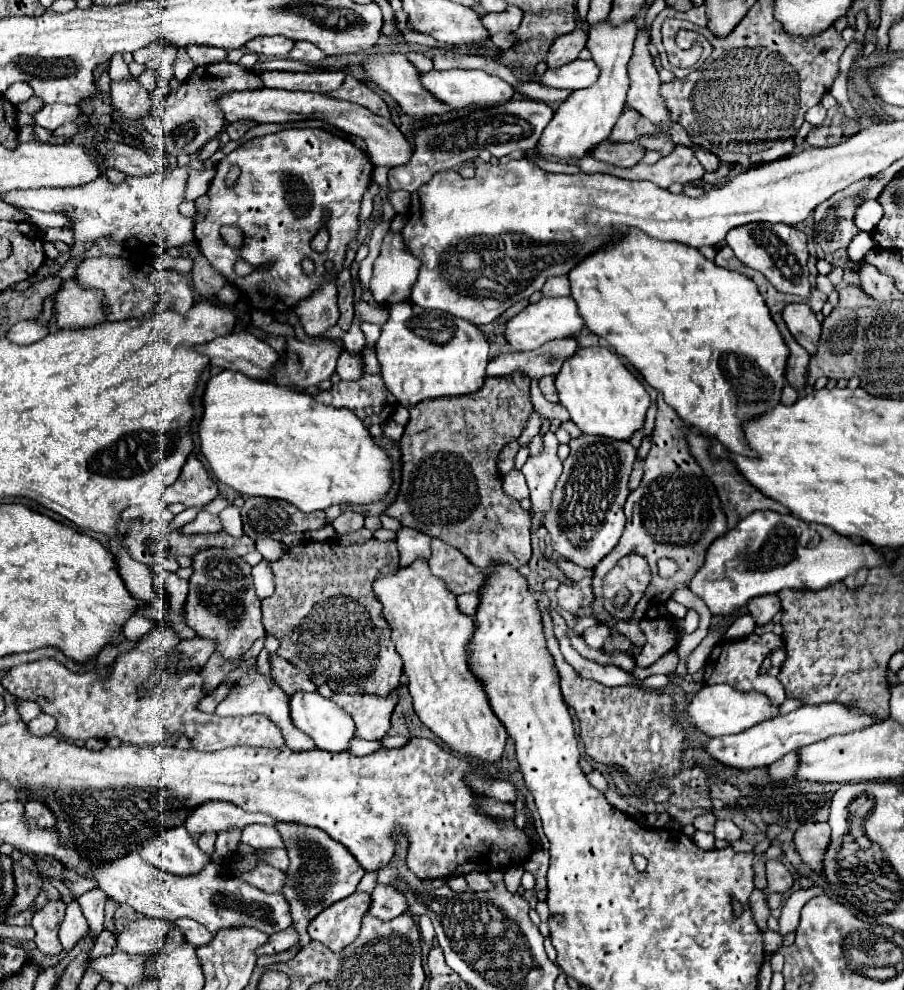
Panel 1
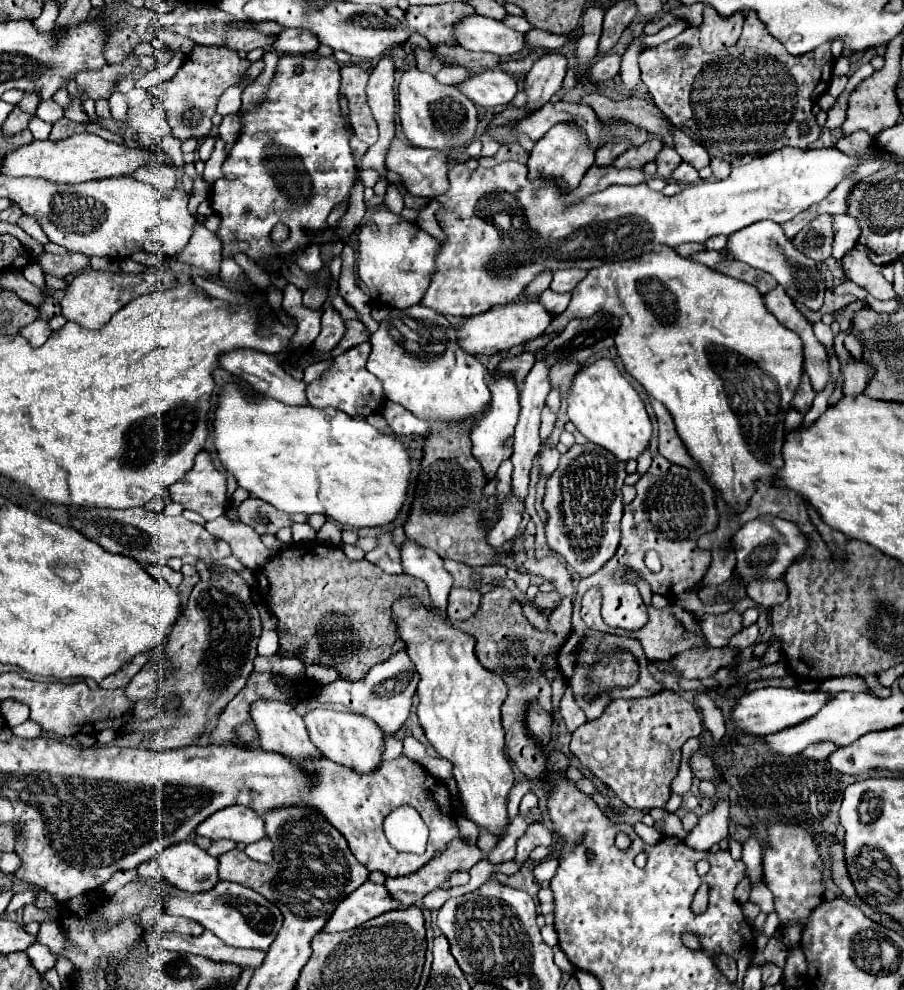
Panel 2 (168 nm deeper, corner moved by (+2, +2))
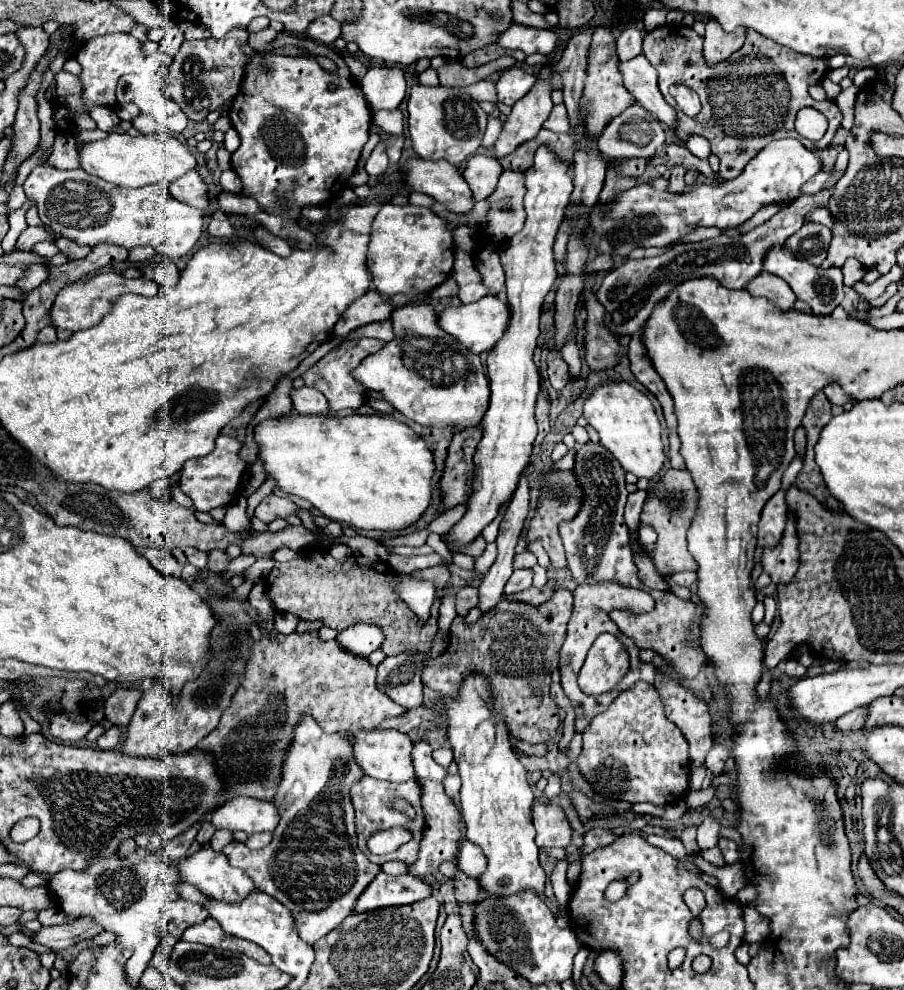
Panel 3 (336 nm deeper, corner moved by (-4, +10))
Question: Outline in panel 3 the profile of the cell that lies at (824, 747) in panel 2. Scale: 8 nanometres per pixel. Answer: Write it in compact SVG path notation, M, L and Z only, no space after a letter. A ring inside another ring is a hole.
M862 708L852 710L852 712L848 712L848 714L844 714L842 718L836 720L836 730L842 732L844 736L854 734L854 732L858 732L858 730L864 728L866 716L868 716L868 708L864 708L864 710Z

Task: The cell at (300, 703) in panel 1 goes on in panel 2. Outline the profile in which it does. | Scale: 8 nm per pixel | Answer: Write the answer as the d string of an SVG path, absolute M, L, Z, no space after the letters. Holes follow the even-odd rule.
M316 708L310 710L304 716L308 734L312 744L332 762L350 766L358 772L372 772L380 762L382 754L382 730L370 720L360 714L348 714L348 712L336 712L336 710L326 710L326 708Z

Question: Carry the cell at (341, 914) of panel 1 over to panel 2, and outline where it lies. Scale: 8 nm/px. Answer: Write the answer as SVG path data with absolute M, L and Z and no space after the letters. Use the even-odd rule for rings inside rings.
M366 882L348 898L344 898L336 910L332 912L332 918L328 918L324 932L336 934L336 932L346 932L352 930L370 918L376 918L378 914L384 914L388 910L394 910L398 904L388 896L386 888L382 884L372 884Z

